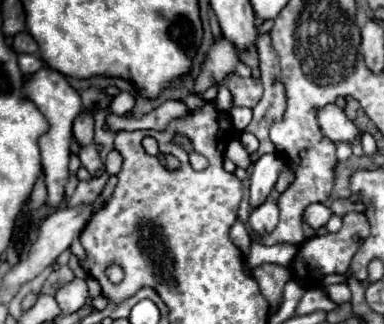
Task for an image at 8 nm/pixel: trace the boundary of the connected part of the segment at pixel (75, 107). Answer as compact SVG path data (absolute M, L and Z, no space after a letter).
M42 67L40 71L34 73L34 77L24 83L24 95L28 95L30 101L34 101L34 105L40 109L40 113L46 117L50 129L48 133L44 133L38 141L40 151L42 151L42 167L44 167L44 181L46 181L46 189L48 189L48 199L46 205L56 209L62 199L64 199L64 187L68 183L68 163L66 159L70 159L70 141L72 141L72 123L74 119L84 111L82 99L78 95L78 91L66 81L66 77L54 69Z

